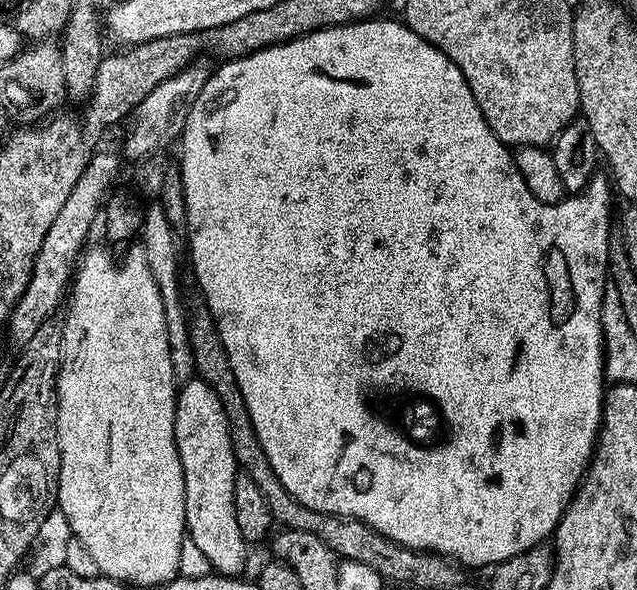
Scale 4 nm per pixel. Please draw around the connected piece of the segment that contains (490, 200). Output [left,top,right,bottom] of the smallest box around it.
[181,20,613,567]

